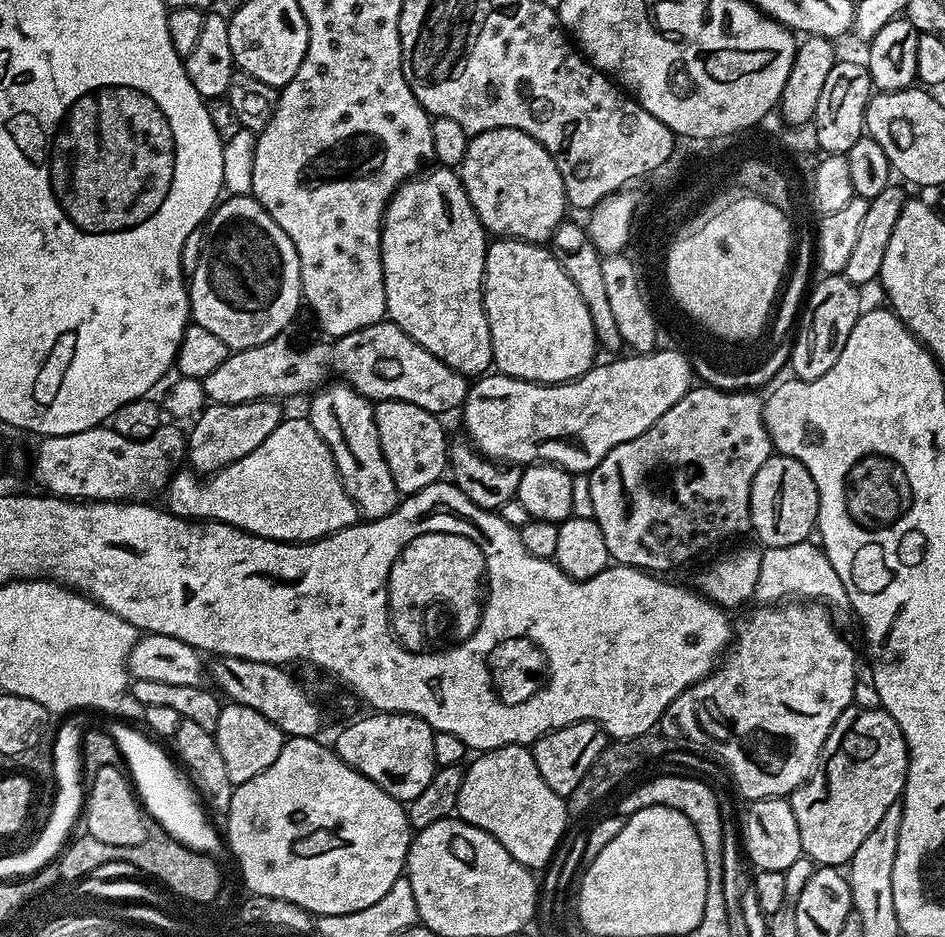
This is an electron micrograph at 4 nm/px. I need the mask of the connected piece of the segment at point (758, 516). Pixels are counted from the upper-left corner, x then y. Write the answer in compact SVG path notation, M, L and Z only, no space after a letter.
M779 454L762 462L762 470L754 474L754 482L750 486L750 518L752 532L764 548L805 543L811 537L808 535L817 531L819 509L818 486L814 486L814 478L810 478L810 470L806 470L802 462Z

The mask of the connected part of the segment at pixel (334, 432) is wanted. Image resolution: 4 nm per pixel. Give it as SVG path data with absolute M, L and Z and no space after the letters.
M335 383L321 387L311 397L312 405L306 412L306 419L312 423L314 430L318 430L322 442L326 442L336 463L342 486L346 494L350 494L357 513L364 520L386 518L395 510L402 497L394 486L394 478L390 478L390 466L386 466L386 458L378 442L373 401L358 394L349 384Z

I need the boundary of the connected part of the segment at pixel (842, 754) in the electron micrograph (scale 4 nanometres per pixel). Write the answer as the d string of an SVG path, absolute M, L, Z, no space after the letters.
M857 708L842 710L838 722L830 730L826 742L816 759L816 767L808 776L808 781L793 790L790 803L794 810L794 822L798 822L800 850L809 856L816 866L844 866L852 859L854 850L878 826L878 821L886 815L886 810L894 806L904 795L908 781L908 743L898 730L898 722L890 718L883 708Z

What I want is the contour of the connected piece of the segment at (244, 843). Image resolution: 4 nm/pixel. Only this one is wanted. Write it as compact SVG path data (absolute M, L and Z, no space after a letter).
M293 736L285 739L282 754L278 754L278 758L274 758L272 765L266 766L266 770L262 770L262 774L250 778L250 782L242 782L233 787L230 810L226 813L226 820L228 820L226 844L230 852L238 855L243 861L244 869L240 871L239 875L244 880L245 886L249 888L247 891L258 896L282 898L286 902L294 902L316 918L334 914L354 914L354 910L366 910L366 906L374 906L374 902L378 902L378 898L386 898L386 890L390 890L390 886L394 886L394 882L398 882L398 878L405 875L408 851L414 835L412 824L408 821L407 807L401 801L386 794L386 790L382 790L382 786L370 782L370 778L358 774L358 770L346 766L346 762L337 758L335 751L329 745L327 748L326 745L319 744L320 742L319 739L311 736Z

